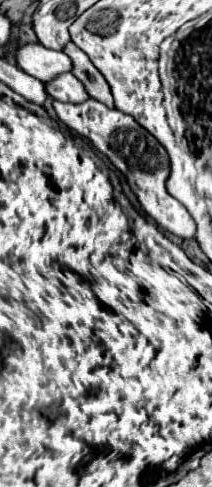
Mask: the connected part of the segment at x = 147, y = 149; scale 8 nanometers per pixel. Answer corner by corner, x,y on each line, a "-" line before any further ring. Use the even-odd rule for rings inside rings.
86,100
82,104
64,104
64,102
54,102
54,110
58,118
84,138
88,138
96,150
100,150
104,156
110,158
110,162
128,178
128,184
138,196
138,202
146,210
148,216
152,216
160,228
184,238
184,240
194,240
196,238
196,224
192,216
186,212
186,208
170,196
166,188
166,180
170,176
170,158
168,152
146,132
134,118
128,114
122,114
120,110
110,110
98,100

